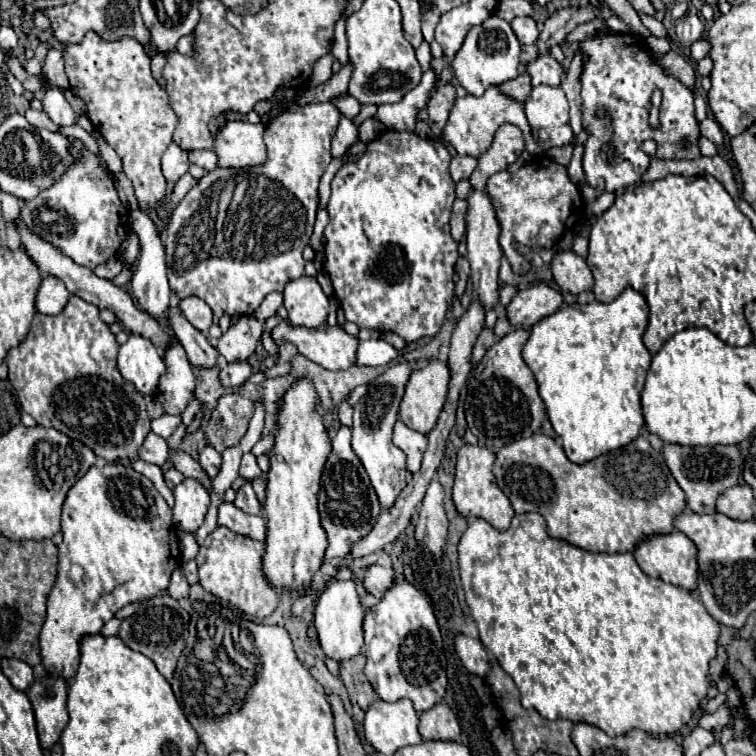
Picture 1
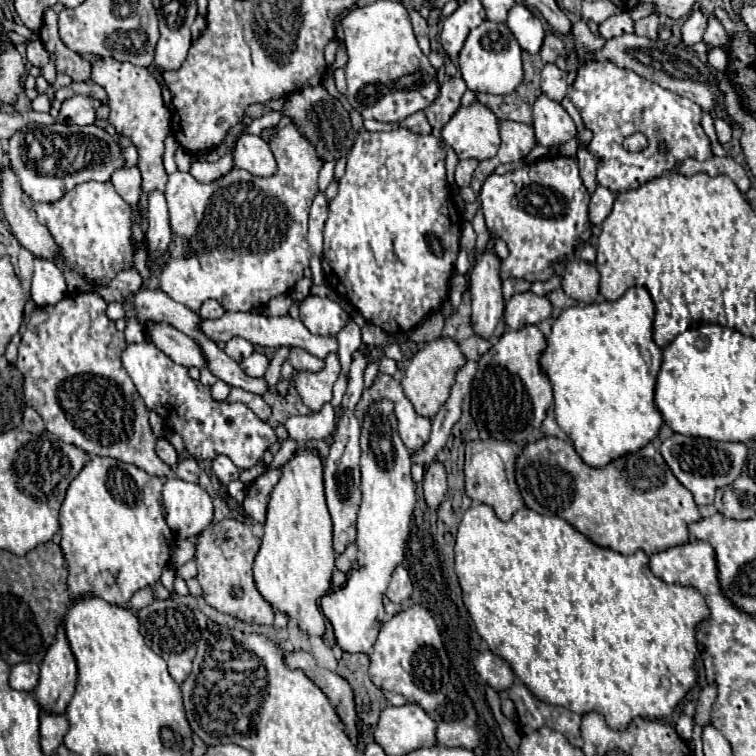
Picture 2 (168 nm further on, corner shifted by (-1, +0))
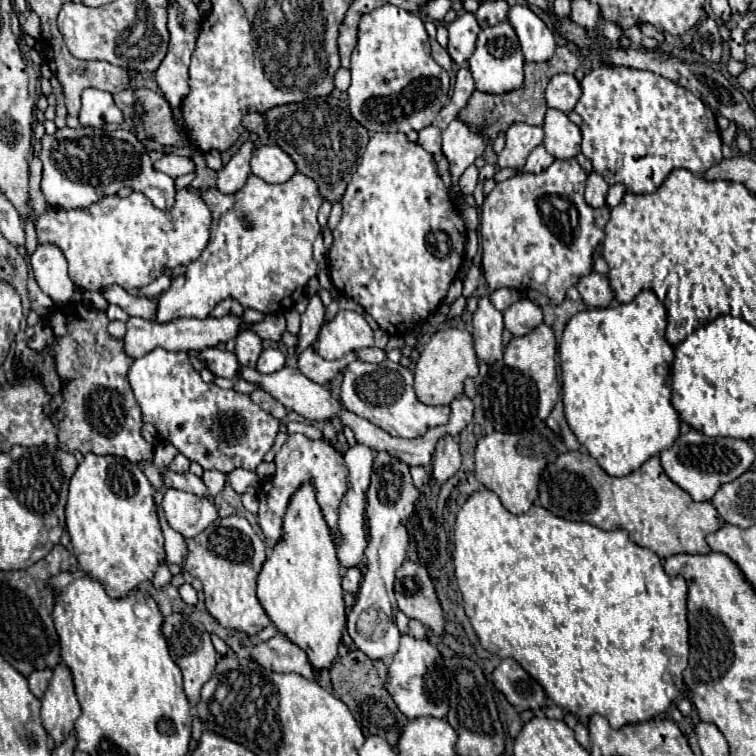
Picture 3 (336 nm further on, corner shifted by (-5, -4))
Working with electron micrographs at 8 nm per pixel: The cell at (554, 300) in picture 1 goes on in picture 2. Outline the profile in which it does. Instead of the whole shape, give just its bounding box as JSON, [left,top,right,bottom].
[504,292,552,330]

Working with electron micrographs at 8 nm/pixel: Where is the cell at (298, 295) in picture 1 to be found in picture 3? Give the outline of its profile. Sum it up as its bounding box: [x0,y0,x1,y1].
[318,310,374,360]

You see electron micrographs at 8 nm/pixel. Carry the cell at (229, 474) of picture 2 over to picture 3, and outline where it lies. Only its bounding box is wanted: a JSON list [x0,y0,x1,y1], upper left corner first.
[228,468,260,494]

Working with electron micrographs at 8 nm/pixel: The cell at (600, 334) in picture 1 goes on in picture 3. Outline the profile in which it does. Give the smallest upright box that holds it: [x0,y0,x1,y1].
[560,290,680,476]

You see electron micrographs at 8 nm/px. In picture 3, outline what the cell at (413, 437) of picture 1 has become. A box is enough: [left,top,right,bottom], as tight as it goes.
[340,360,450,438]

